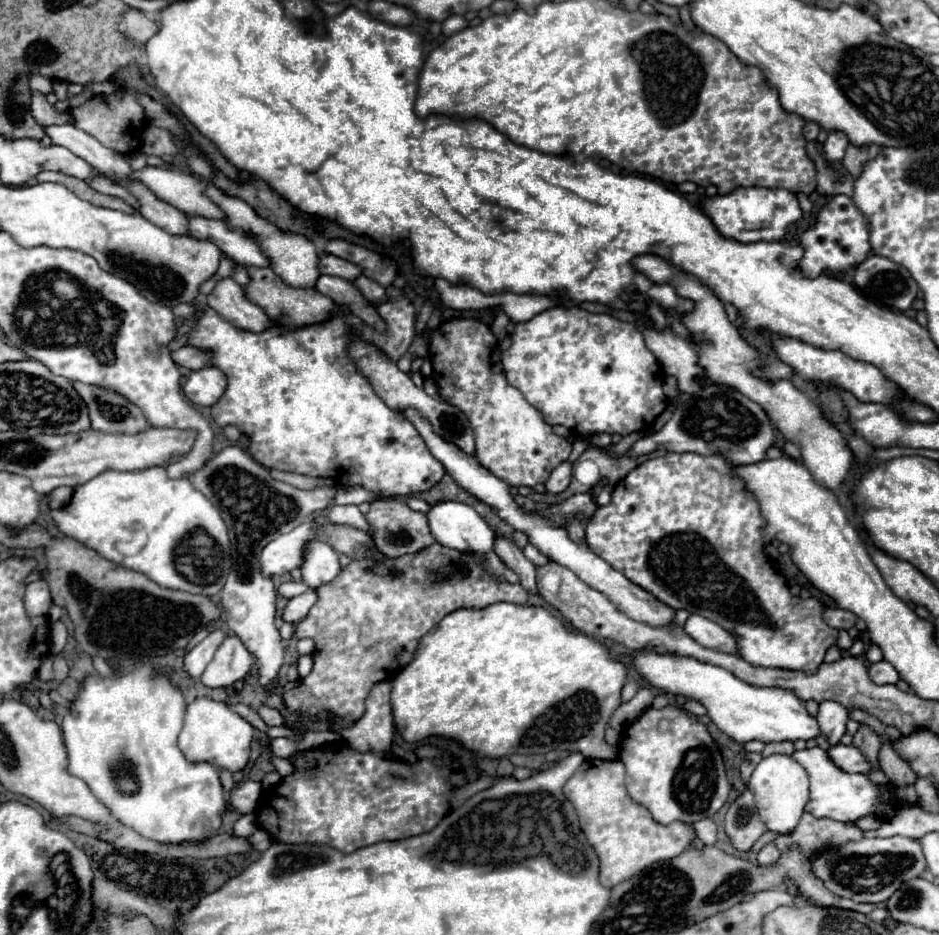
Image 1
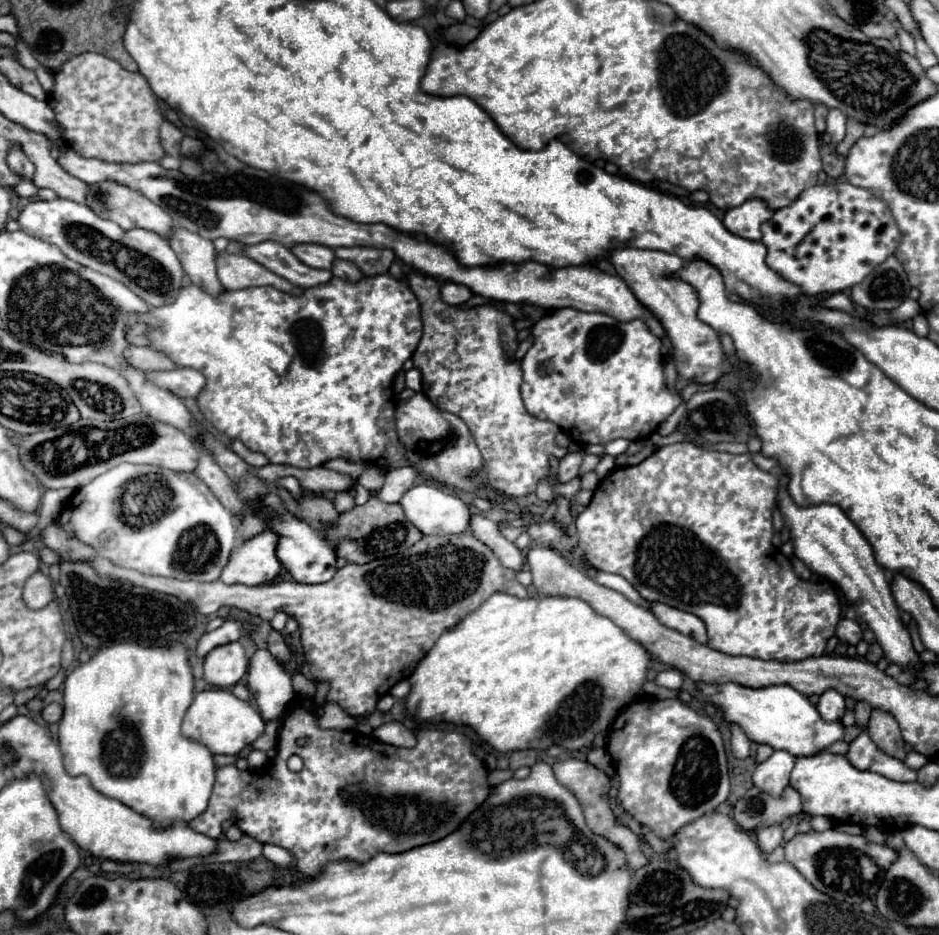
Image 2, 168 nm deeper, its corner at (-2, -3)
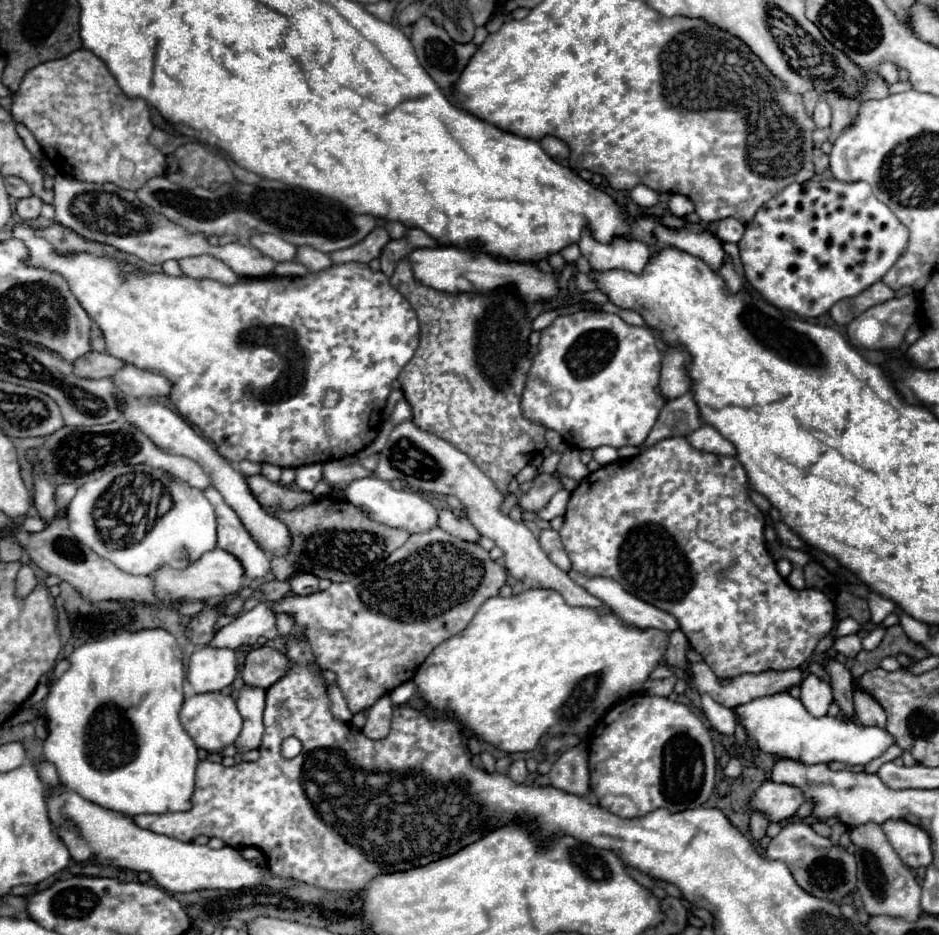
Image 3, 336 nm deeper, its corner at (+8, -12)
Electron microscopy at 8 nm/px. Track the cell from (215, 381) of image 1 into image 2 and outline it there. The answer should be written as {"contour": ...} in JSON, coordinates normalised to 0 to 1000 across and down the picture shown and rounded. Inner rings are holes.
{"contour":[[[191,393],[186,397],[159,397],[159,405],[163,405],[163,410],[184,418],[188,425],[195,427],[210,427],[218,414],[218,401],[201,393]]]}

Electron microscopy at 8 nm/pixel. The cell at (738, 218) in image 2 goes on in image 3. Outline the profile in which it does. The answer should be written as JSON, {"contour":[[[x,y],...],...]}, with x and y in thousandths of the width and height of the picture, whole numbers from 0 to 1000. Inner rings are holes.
{"contour":[[[770,233],[766,237],[766,242],[764,242],[761,252],[766,257],[770,257],[770,259],[787,259],[789,252],[791,252],[791,244],[793,242],[787,235],[783,235],[783,233]]]}

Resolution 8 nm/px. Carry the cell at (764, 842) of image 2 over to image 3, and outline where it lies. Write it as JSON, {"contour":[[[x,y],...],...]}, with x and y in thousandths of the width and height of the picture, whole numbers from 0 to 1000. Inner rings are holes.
{"contour":[[[802,868],[800,871],[800,892],[802,892],[802,896],[804,898],[810,898],[813,894],[815,894],[815,888],[817,888],[817,883],[819,883],[819,877],[817,877],[817,873],[813,871],[813,868]]]}

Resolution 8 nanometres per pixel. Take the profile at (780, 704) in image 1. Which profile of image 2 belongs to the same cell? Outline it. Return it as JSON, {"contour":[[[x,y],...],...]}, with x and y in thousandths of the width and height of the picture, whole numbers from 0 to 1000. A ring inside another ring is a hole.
{"contour":[[[742,728],[740,733],[753,745],[753,750],[770,758],[770,769],[776,778],[787,775],[791,784],[808,797],[821,797],[823,801],[834,801],[847,810],[855,810],[868,807],[898,788],[898,773],[876,771],[868,754],[864,754],[857,743],[853,743],[849,737],[840,733],[823,733],[813,737],[789,735],[785,730],[751,728]]]}

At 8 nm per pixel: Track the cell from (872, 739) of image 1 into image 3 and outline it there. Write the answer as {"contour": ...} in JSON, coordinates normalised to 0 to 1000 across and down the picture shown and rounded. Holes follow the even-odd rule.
{"contour":[[[883,706],[879,710],[879,719],[885,725],[885,738],[887,747],[894,751],[896,759],[900,761],[902,768],[908,766],[908,753],[906,753],[906,719],[896,710],[894,706]]]}

